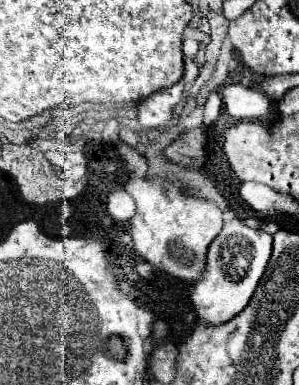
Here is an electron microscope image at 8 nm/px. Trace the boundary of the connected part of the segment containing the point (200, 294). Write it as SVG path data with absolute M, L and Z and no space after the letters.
M229 219L223 225L223 231L213 239L207 249L207 263L203 275L191 285L189 301L195 309L197 321L209 327L227 323L249 303L265 265L271 257L273 237L261 229L247 227L241 219Z

